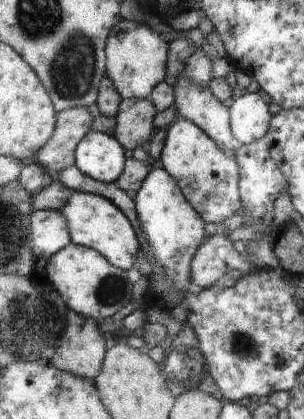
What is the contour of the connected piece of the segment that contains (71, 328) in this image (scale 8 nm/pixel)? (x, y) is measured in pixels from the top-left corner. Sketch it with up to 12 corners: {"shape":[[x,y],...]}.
{"shape":[[76,314],[49,364],[94,379],[105,356],[95,319]]}

